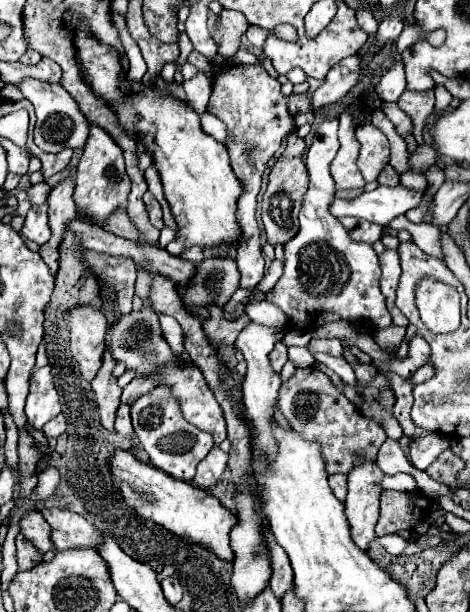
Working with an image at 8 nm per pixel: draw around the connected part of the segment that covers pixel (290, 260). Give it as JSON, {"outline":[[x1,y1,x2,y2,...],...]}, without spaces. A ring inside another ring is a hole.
{"outline":[[338,116,322,120,316,130,312,144,306,152,306,168,310,186,304,194,300,208,300,230,284,246,284,274,268,294,268,300,280,304,288,316,288,326,294,330,314,330,334,320,358,322,366,320,374,326,374,334,380,328,392,324,386,310,386,298,380,292,380,264,378,254,366,242,356,242,348,236,346,228,336,216,330,214,336,186,330,176,330,162,338,152]]}

